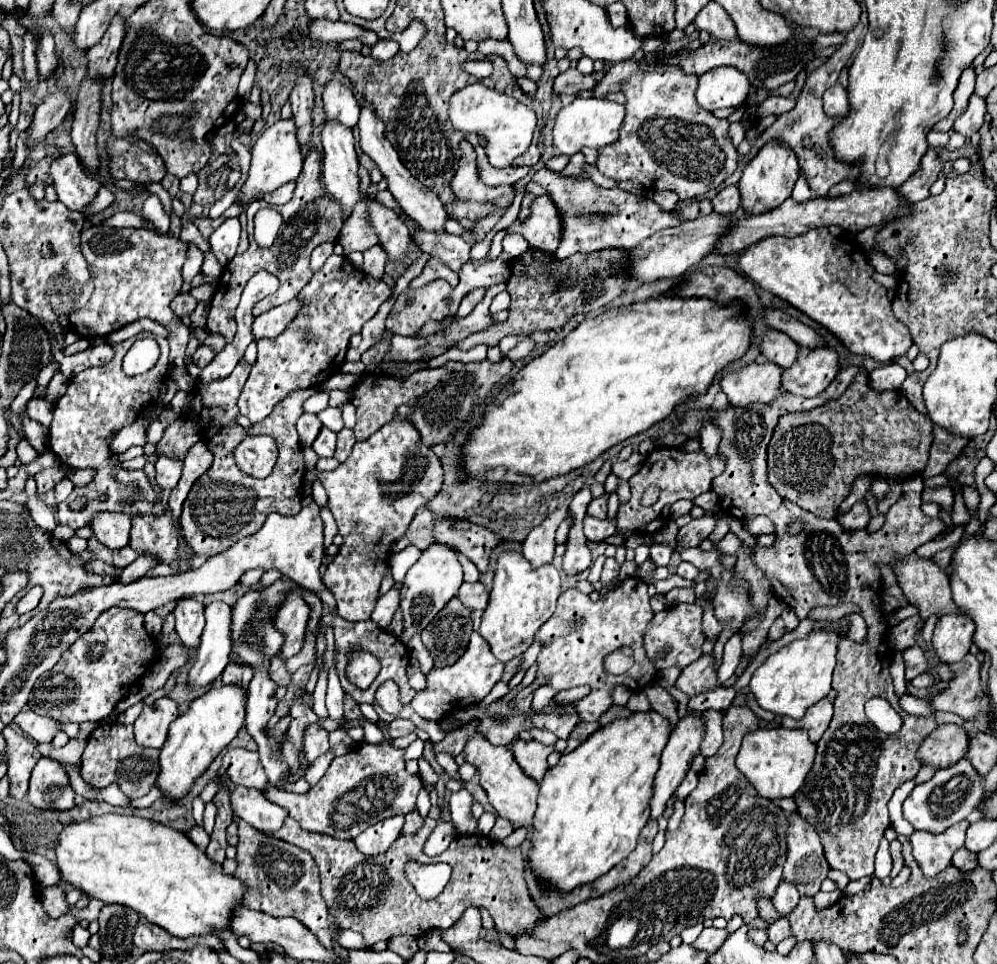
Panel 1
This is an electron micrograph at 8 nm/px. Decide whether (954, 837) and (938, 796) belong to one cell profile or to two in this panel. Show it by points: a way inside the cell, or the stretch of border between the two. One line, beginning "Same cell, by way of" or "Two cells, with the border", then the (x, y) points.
Two cells, with the border (915, 831), (926, 830), (933, 834), (940, 834), (953, 826), (953, 824), (967, 819)

